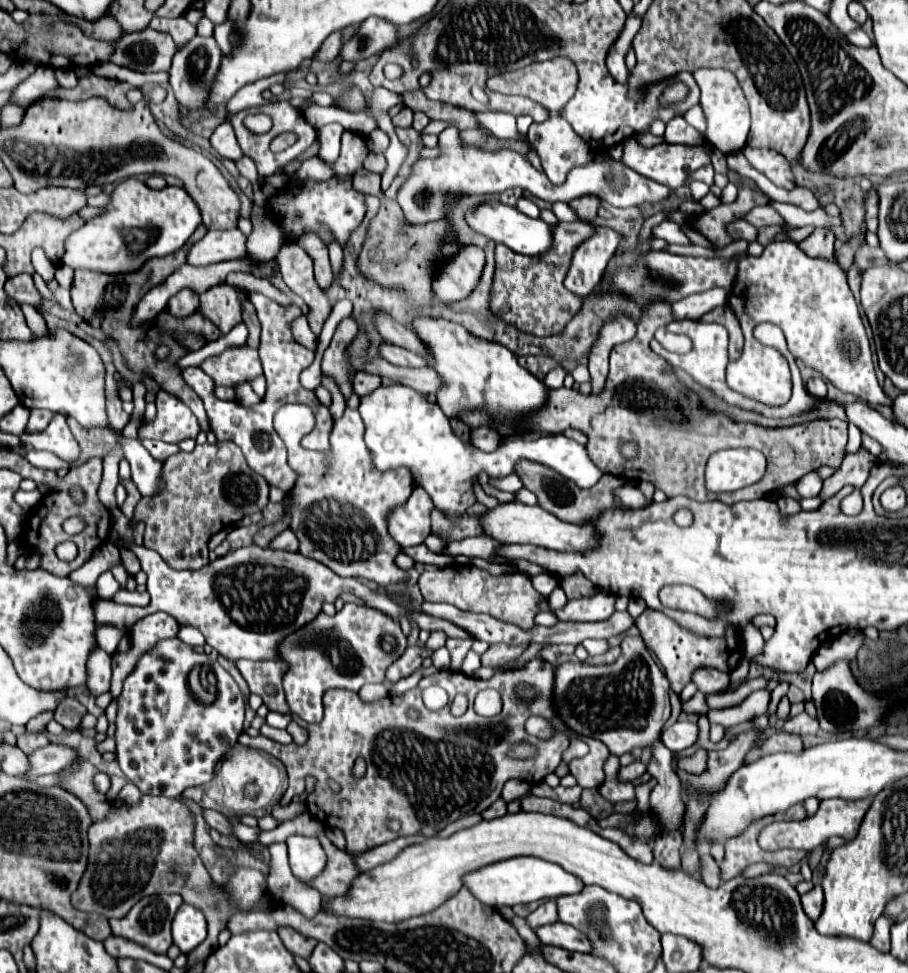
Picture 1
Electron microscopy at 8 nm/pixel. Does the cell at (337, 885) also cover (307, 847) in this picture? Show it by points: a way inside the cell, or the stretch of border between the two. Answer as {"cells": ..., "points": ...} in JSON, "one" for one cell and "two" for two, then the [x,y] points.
{"cells":"two","points":[[311,886],[312,881],[322,874],[327,865],[327,854],[316,837]]}

